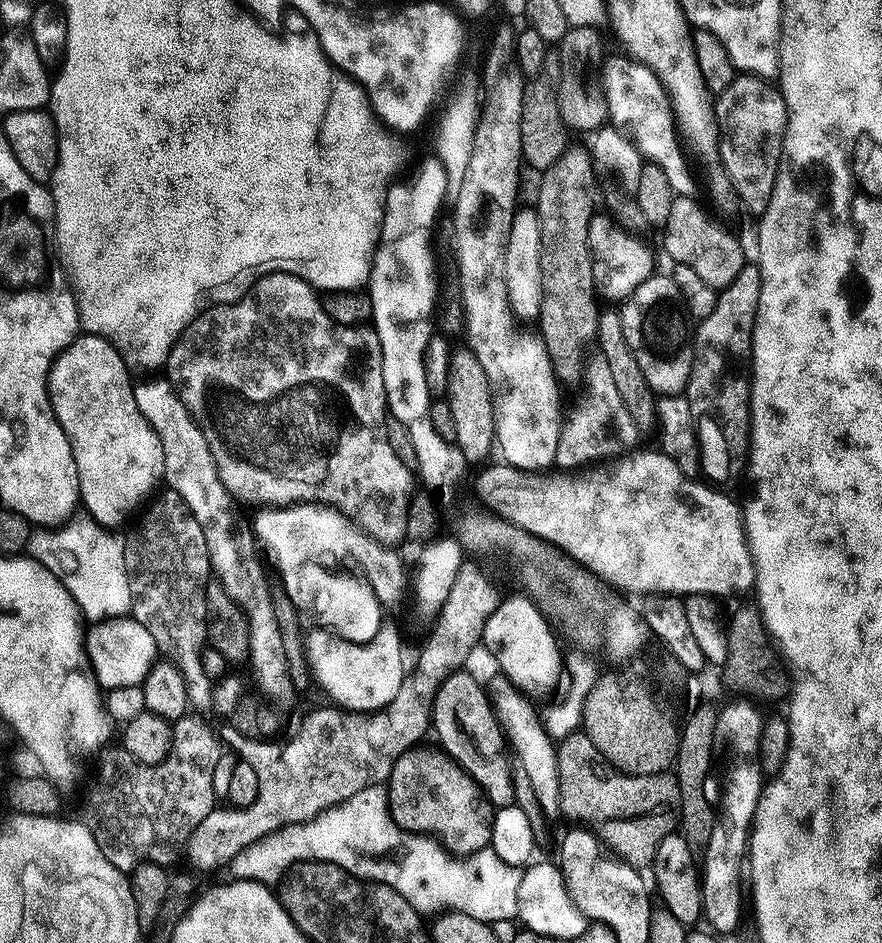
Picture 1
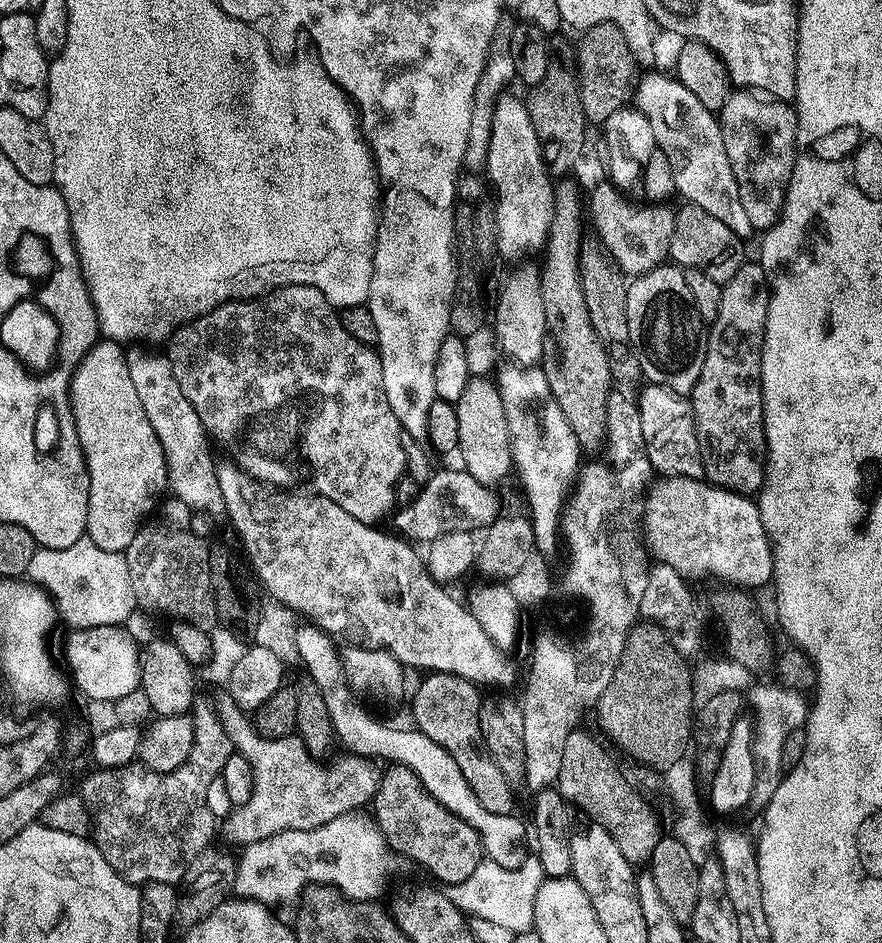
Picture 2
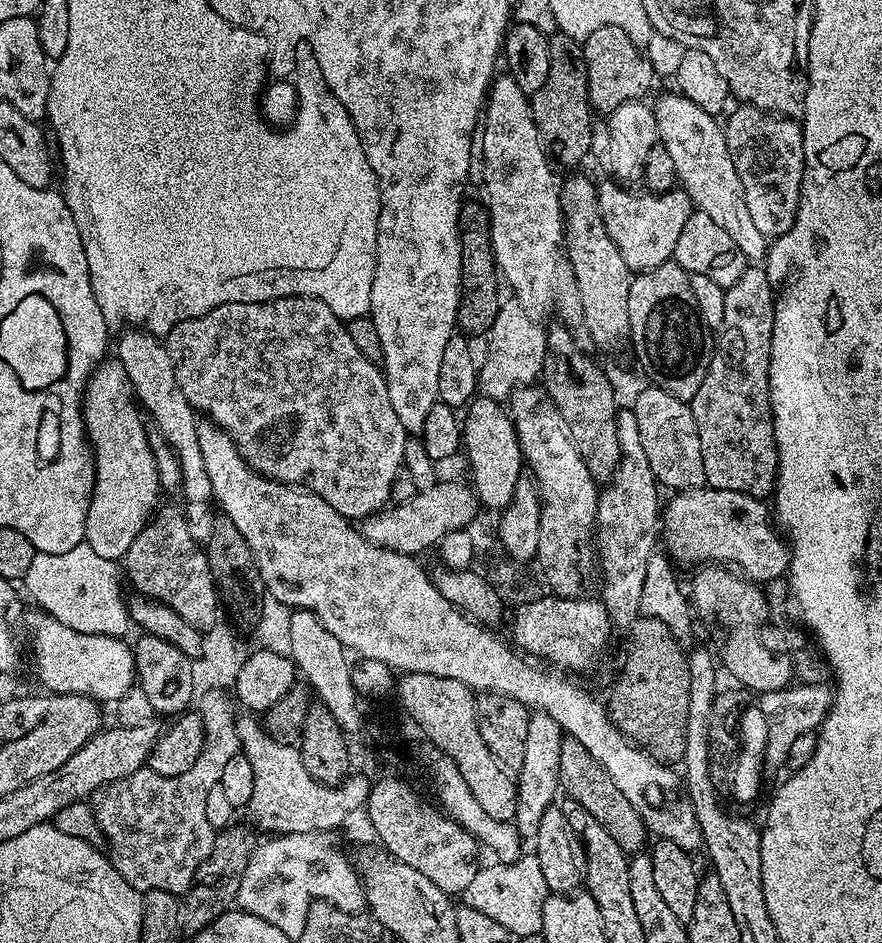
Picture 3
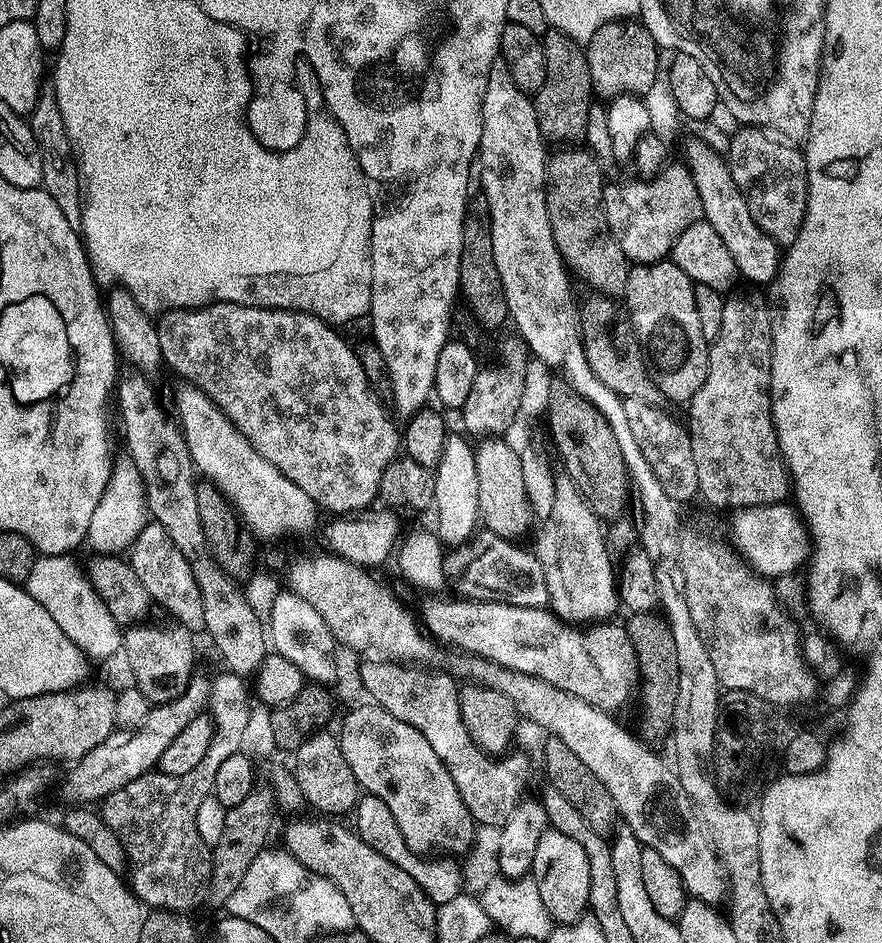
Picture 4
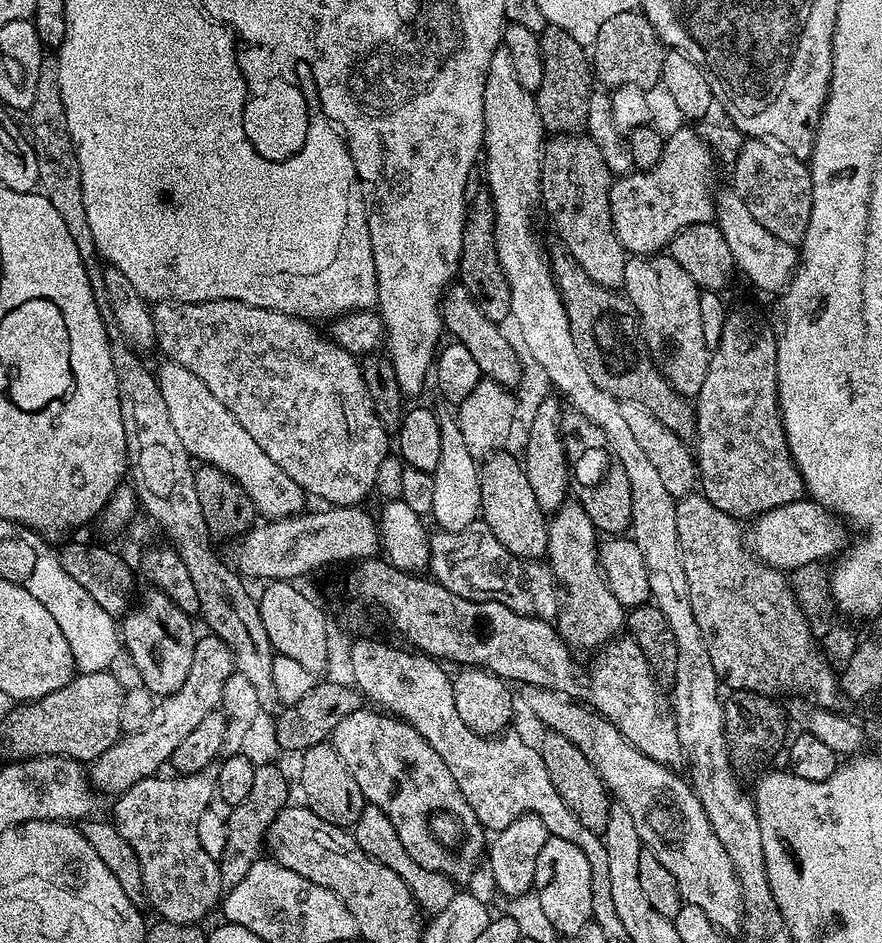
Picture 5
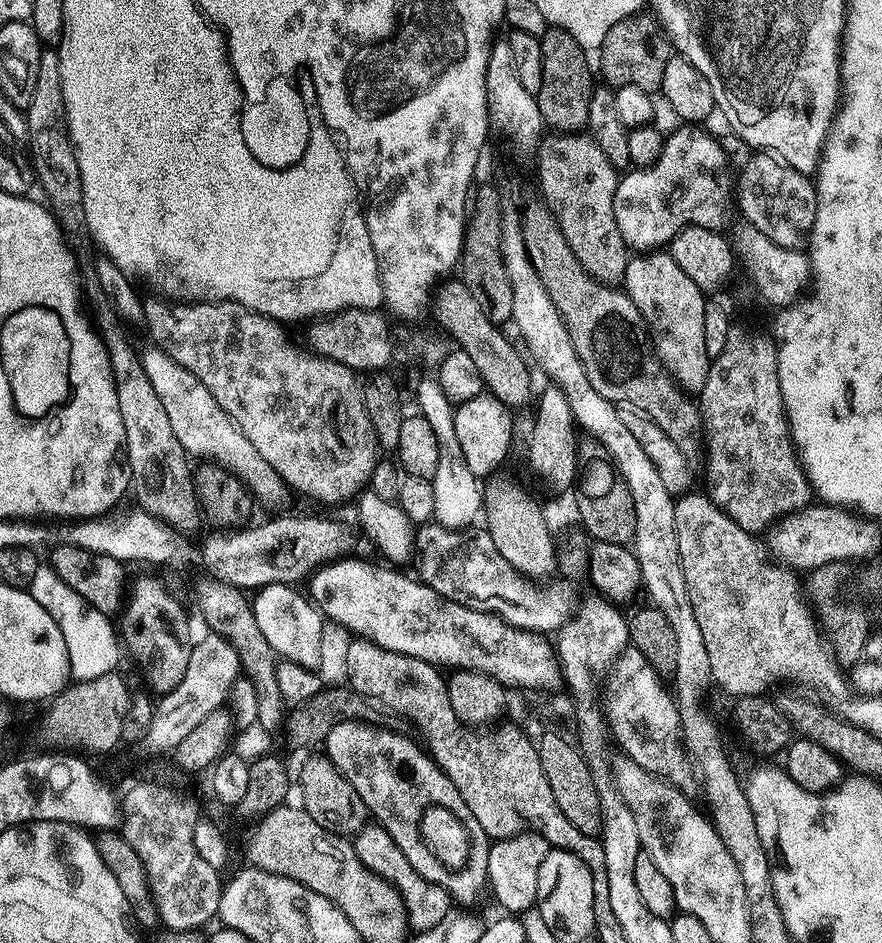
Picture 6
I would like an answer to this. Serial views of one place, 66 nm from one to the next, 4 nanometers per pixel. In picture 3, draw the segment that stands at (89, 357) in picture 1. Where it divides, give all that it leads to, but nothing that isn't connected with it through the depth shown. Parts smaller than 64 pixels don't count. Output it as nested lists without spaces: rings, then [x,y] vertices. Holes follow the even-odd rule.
[[[105,359],[97,364],[91,375],[87,377],[86,387],[82,392],[82,415],[86,439],[92,450],[92,462],[96,466],[89,512],[86,514],[84,539],[94,550],[94,554],[120,562],[125,559],[134,538],[137,538],[139,532],[146,527],[157,511],[156,499],[162,495],[162,489],[158,478],[158,466],[154,462],[154,454],[148,441],[150,432],[149,429],[144,429],[145,417],[126,378],[126,370],[119,360]]]

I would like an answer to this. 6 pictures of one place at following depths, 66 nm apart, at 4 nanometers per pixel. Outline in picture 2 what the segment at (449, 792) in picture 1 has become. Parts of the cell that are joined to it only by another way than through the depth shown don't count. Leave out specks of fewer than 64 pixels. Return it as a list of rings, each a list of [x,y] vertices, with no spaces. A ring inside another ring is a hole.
[[[392,764],[383,769],[376,795],[370,801],[370,812],[386,842],[398,854],[417,860],[446,886],[461,884],[470,878],[485,859],[484,847],[474,826],[439,804],[424,789],[418,774],[406,766]]]

